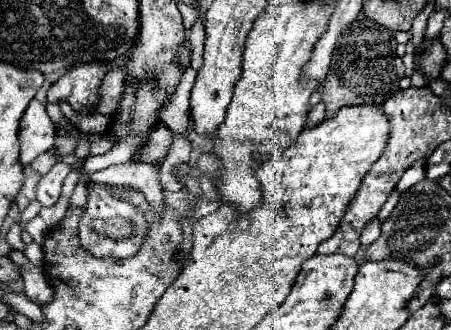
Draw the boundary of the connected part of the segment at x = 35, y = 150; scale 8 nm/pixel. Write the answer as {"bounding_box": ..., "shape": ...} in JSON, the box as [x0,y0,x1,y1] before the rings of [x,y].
{"bounding_box":[19,99,55,167],"shape":[[[33,99],[21,119],[19,125],[19,143],[21,143],[21,155],[19,163],[23,167],[29,167],[33,159],[45,151],[51,151],[55,145],[55,129],[53,121],[49,119],[45,105]]]}

